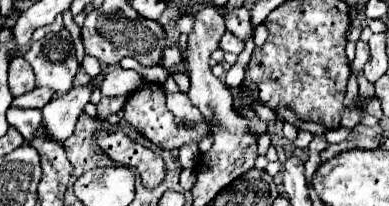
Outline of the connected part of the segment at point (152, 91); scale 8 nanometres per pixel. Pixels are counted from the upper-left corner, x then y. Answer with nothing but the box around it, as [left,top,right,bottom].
[124,84,206,150]

